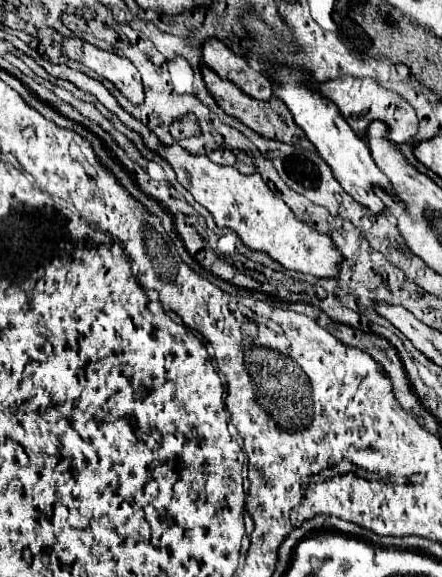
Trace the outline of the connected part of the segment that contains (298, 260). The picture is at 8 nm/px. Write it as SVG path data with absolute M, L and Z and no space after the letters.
M34 54L34 60L54 78L64 78L70 80L72 84L76 84L80 90L94 94L110 112L114 112L128 128L140 132L144 136L144 142L148 148L156 150L162 158L166 158L170 162L170 166L174 168L178 182L190 190L190 194L194 196L196 202L200 202L216 220L218 228L232 228L240 240L250 248L250 250L258 250L258 252L266 252L270 254L276 262L280 262L284 268L288 270L296 270L296 272L306 272L318 278L332 278L338 276L338 262L342 260L340 252L334 248L332 240L326 234L316 232L314 228L310 228L308 224L304 224L302 220L298 220L294 216L294 212L286 206L286 202L282 198L278 198L268 184L262 180L262 176L256 174L242 174L238 172L234 166L220 166L214 164L210 158L206 156L194 156L188 150L182 150L180 144L172 144L166 146L158 140L158 136L140 120L136 120L134 116L130 116L118 102L116 98L108 92L108 88L86 76L80 70L72 70L68 66L60 66L60 64L50 64L46 62L42 56Z

